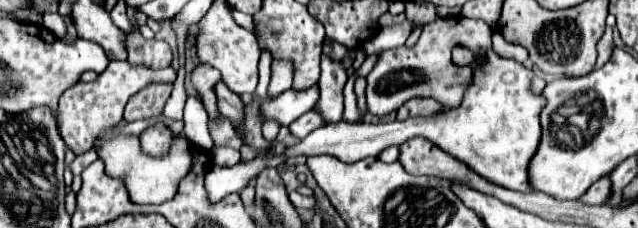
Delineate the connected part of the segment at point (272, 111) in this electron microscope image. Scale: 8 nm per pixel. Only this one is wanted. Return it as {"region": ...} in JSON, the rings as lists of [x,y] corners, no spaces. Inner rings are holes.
{"region":[[[261,51],[259,59],[259,85],[257,85],[257,97],[259,97],[259,111],[263,121],[277,121],[279,125],[289,125],[303,113],[311,111],[313,105],[319,99],[319,89],[317,85],[305,89],[305,91],[295,91],[289,89],[277,97],[271,97],[267,93],[269,87],[269,67],[271,67],[271,55],[269,51]]]}

